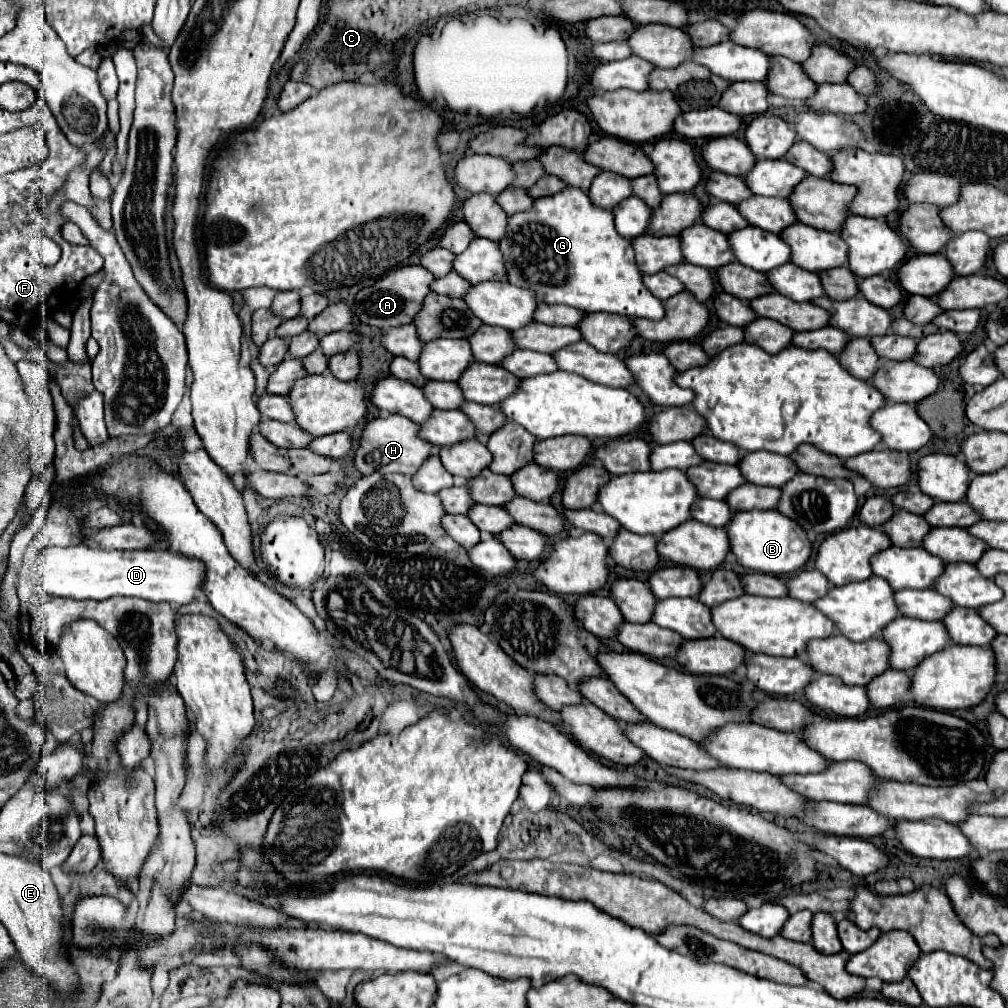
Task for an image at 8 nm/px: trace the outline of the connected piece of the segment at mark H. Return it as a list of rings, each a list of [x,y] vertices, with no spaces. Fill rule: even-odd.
[[[391,414],[387,418],[375,418],[371,422],[367,422],[365,430],[363,430],[363,440],[361,446],[355,452],[355,466],[357,470],[367,476],[373,472],[379,474],[389,474],[389,472],[399,472],[399,474],[407,474],[413,476],[419,470],[419,464],[423,464],[423,460],[427,460],[427,456],[431,456],[431,452],[439,452],[439,448],[427,440],[423,440],[419,436],[419,424],[407,420],[405,416],[399,414]]]

